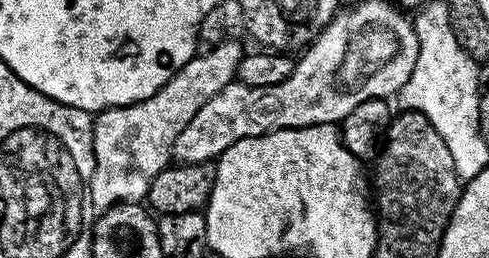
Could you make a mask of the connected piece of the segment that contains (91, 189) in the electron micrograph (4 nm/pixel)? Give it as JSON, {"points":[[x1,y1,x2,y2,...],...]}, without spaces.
{"points":[[227,38,209,50,202,50,206,52,199,51,172,78,168,78,168,82,160,86,152,98,119,108,105,108,94,116,94,173,88,182,88,204,91,209,105,210,114,204,137,204,149,197,152,182,171,163,180,130,184,130,184,126,188,126,188,122,200,114,200,106,216,98,216,94,220,94,220,90,229,84,235,83,244,55,242,46,239,41]]}

